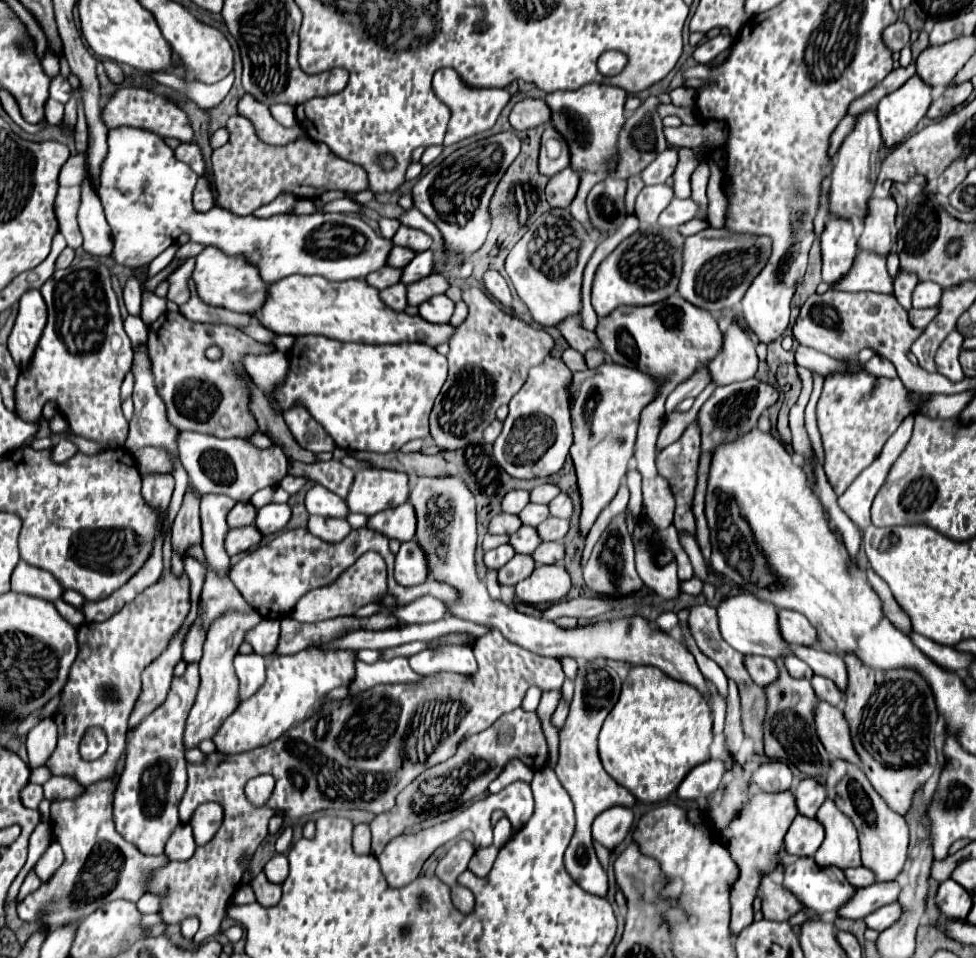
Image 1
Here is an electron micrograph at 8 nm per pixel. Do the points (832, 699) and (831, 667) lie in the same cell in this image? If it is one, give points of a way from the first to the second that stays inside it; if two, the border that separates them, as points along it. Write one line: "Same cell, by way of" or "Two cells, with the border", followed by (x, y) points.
Two cells, with the border (814, 675), (830, 679), (835, 683), (836, 688), (841, 690), (843, 695)

